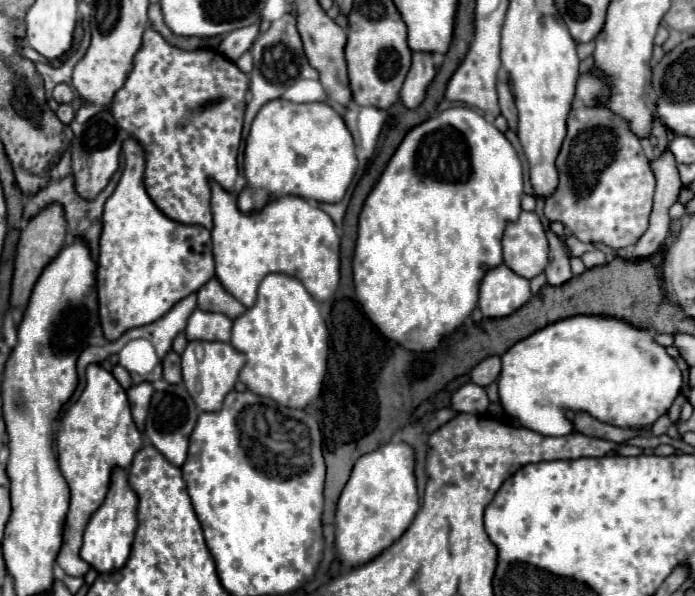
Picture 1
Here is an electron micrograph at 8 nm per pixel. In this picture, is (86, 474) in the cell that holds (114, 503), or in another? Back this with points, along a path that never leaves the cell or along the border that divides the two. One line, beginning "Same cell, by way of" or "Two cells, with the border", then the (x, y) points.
Two cells, with the border (91, 568), (80, 557), (86, 525), (90, 517), (104, 503), (104, 499), (110, 490), (114, 469), (127, 470)

